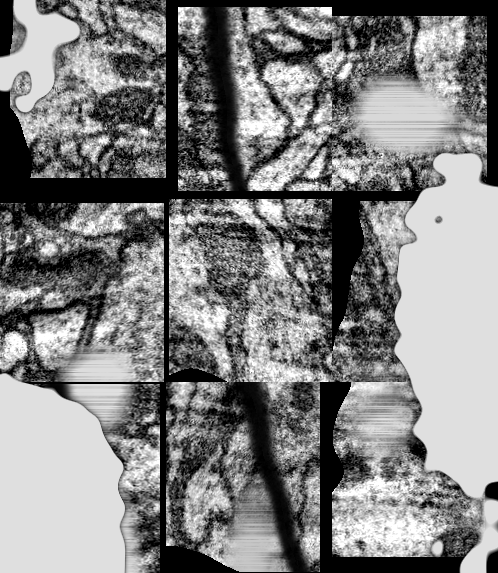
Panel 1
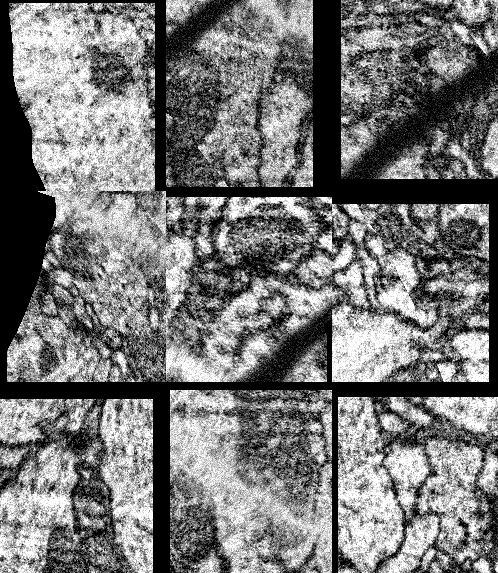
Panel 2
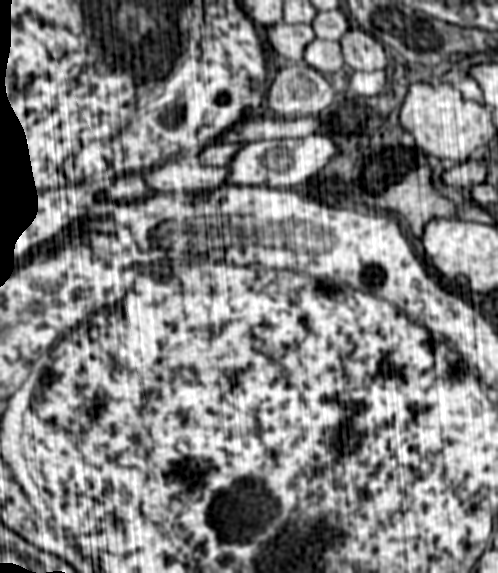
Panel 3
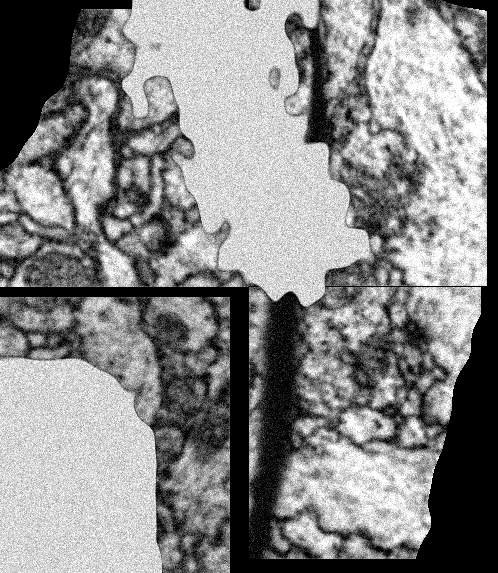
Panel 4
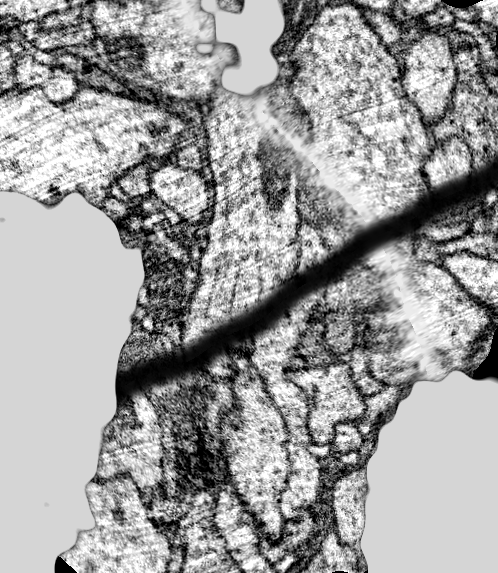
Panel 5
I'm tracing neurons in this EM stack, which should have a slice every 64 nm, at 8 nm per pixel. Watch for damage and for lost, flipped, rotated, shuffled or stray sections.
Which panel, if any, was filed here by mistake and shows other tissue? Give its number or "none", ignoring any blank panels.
3

